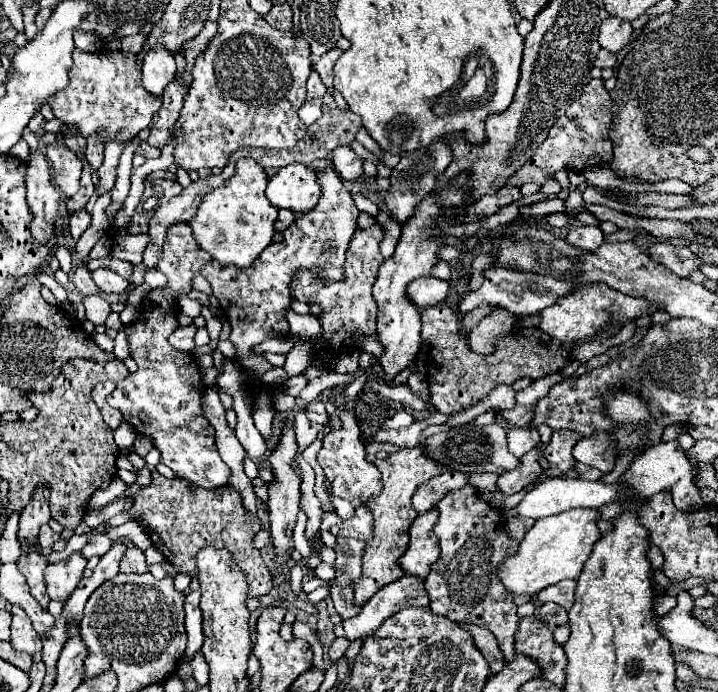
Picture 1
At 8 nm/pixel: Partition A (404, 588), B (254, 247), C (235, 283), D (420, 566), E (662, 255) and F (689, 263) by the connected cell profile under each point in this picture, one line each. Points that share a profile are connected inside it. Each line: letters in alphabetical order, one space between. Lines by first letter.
A
B
C
D
E F

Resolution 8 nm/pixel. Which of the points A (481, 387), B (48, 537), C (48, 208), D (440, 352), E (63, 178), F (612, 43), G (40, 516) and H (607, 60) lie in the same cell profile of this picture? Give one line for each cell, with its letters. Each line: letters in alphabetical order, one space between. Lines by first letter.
A D
B
C
E
F
G
H

